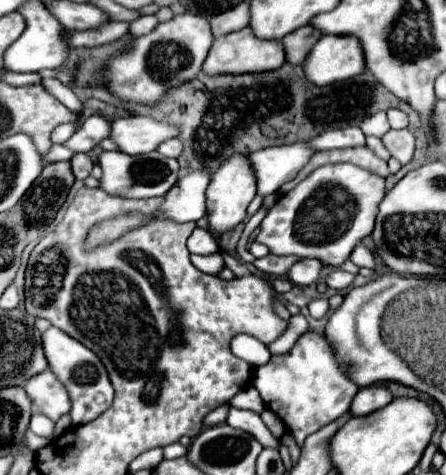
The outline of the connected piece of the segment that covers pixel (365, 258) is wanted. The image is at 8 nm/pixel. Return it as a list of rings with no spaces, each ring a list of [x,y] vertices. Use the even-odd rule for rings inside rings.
[[[357,244],[355,250],[351,252],[349,260],[357,266],[365,266],[365,268],[375,268],[375,260],[373,260],[373,254],[363,246],[363,244]]]

